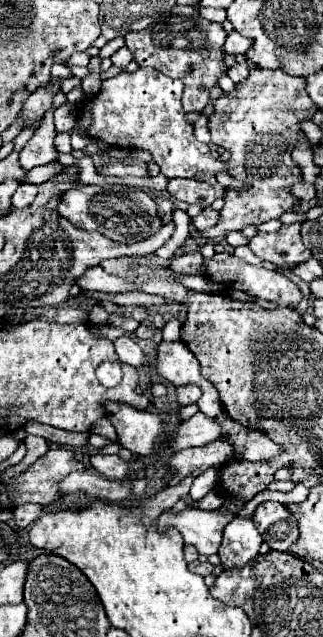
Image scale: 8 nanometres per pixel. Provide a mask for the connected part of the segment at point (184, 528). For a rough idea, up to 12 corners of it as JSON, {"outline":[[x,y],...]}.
{"outline":[[167,509],[155,529],[177,529],[201,555],[217,553],[231,513]]}

